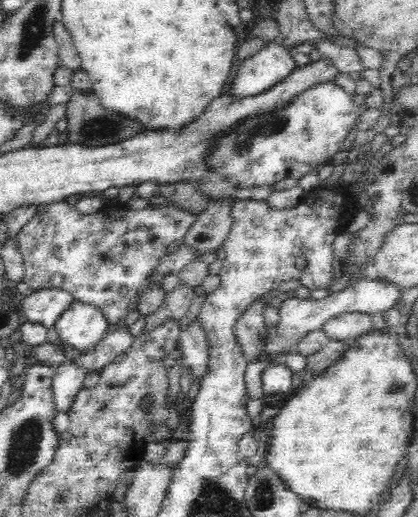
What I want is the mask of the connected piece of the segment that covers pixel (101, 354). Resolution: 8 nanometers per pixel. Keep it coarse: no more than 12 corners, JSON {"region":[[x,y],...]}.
{"region":[[129,326],[109,329],[93,351],[71,355],[80,368],[101,372],[134,340]]}

